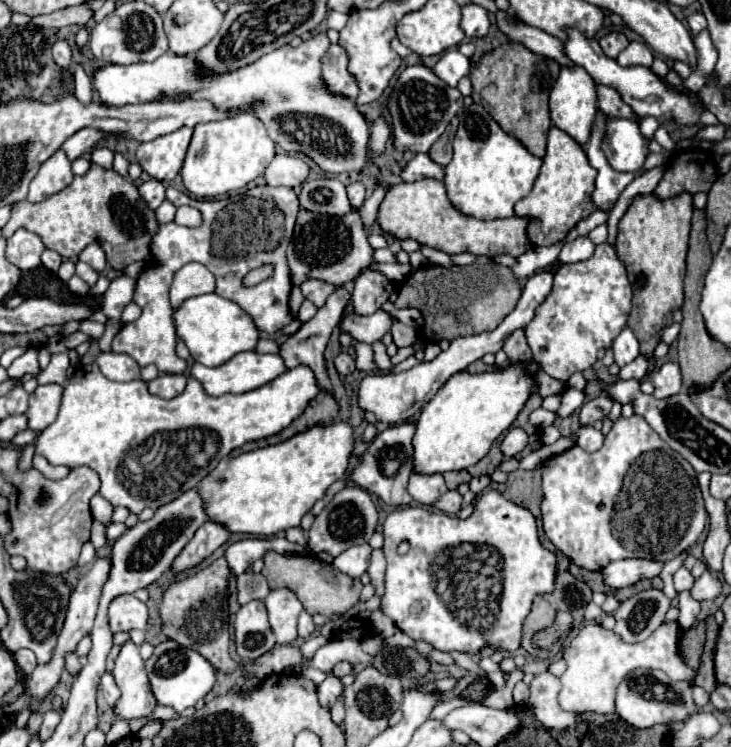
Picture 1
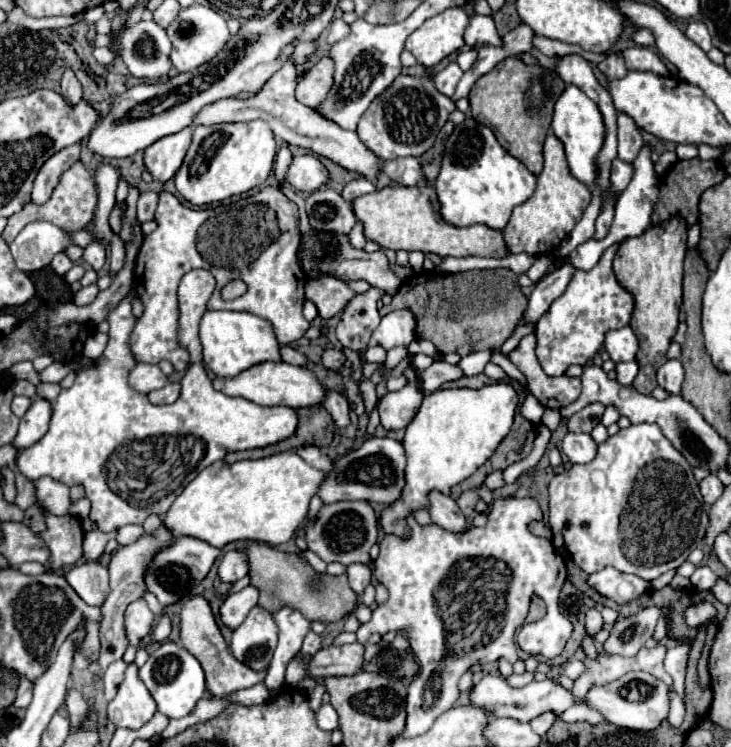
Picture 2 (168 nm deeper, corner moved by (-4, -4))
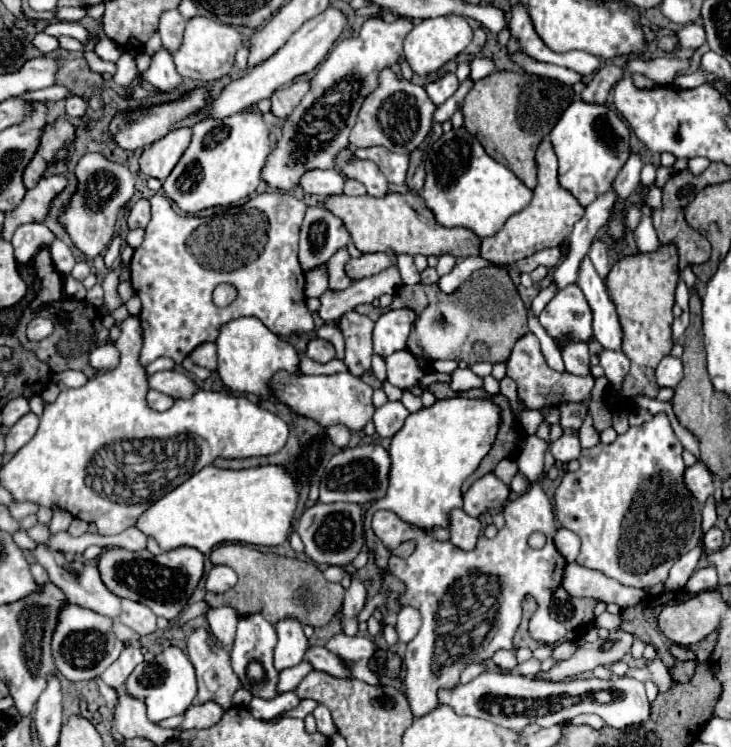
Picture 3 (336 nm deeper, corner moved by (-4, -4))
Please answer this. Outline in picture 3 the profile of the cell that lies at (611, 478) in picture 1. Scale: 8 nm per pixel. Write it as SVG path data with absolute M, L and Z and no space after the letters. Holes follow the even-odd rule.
M663 412L641 426L629 428L625 434L617 436L613 444L597 444L589 450L581 450L581 456L577 458L581 464L579 470L567 472L555 492L557 520L563 528L581 536L577 564L599 570L625 586L643 590L667 580L667 574L679 556L693 550L701 538L701 512L697 500L685 488L681 452L683 446Z

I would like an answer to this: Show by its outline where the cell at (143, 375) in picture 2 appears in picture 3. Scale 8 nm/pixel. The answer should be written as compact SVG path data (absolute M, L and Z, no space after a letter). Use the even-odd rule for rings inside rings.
M175 370L157 372L149 376L149 388L159 390L171 398L191 398L199 390L199 386L189 374L175 372Z

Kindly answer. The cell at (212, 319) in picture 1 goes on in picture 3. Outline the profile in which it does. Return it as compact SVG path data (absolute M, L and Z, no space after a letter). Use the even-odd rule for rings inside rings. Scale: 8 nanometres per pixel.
M237 318L221 326L221 334L217 338L217 354L219 354L219 366L217 366L219 378L227 388L243 394L255 394L267 398L273 394L271 380L275 372L285 370L291 374L301 374L297 350L285 340L281 340L277 334L267 330L257 318Z

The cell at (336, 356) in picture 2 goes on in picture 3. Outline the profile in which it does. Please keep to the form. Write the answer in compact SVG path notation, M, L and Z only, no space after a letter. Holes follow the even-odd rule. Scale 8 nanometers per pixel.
M313 338L313 340L309 340L309 342L307 342L305 356L307 356L307 358L311 358L311 360L315 360L315 362L325 364L325 362L329 362L329 360L333 360L333 358L335 358L335 348L333 348L333 344L331 344L331 342L327 342L327 340Z

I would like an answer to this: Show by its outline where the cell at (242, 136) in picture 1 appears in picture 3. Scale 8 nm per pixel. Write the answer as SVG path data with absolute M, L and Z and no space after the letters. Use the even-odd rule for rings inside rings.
M237 112L223 120L201 120L193 126L189 148L163 182L163 194L187 214L247 200L261 182L259 172L269 152L269 128L261 114Z

